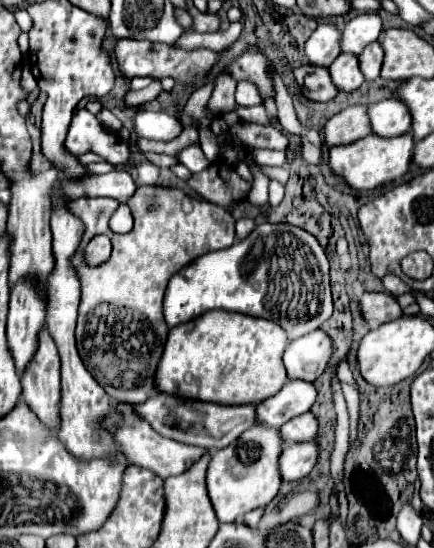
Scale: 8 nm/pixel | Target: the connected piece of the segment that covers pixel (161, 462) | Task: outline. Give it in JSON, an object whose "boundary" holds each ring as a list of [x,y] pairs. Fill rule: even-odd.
{"boundary":[[[118,405],[118,409],[124,413],[124,423],[118,427],[116,431],[116,443],[122,447],[122,451],[126,453],[126,457],[140,467],[146,467],[154,473],[158,473],[160,477],[168,479],[172,475],[180,475],[184,471],[188,471],[198,459],[202,459],[204,455],[208,455],[208,449],[202,447],[194,447],[194,445],[186,445],[186,443],[178,443],[174,439],[166,439],[160,437],[146,421],[142,421],[140,417],[134,415],[130,405]]]}

